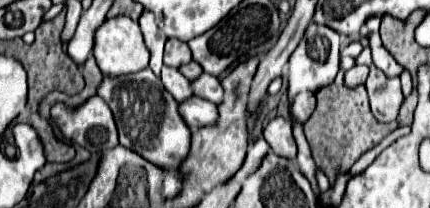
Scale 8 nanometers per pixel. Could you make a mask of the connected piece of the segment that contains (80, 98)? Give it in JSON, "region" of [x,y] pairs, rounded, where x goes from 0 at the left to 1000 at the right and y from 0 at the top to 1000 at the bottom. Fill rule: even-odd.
{"region":[[[212,264],[212,274],[202,284],[202,303],[193,313],[193,370],[198,370],[198,428],[193,428],[188,447],[179,447],[174,466],[165,466],[165,476],[160,476],[160,495],[156,495],[160,514],[179,514],[179,505],[198,495],[207,466],[226,457],[226,409],[235,399],[240,361],[235,361],[230,322],[221,313],[216,264]]]}

